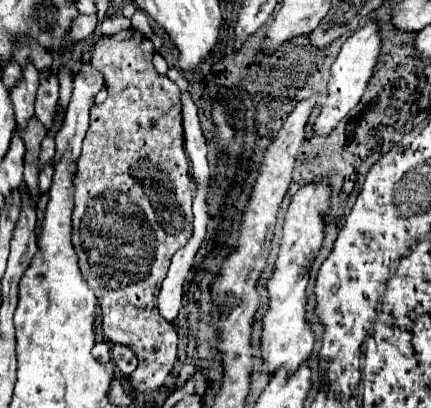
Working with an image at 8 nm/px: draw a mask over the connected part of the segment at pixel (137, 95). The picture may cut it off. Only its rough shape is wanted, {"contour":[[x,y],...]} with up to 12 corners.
{"contour":[[101,37],[73,247],[133,391],[177,357],[157,295],[193,235],[181,91]]}

